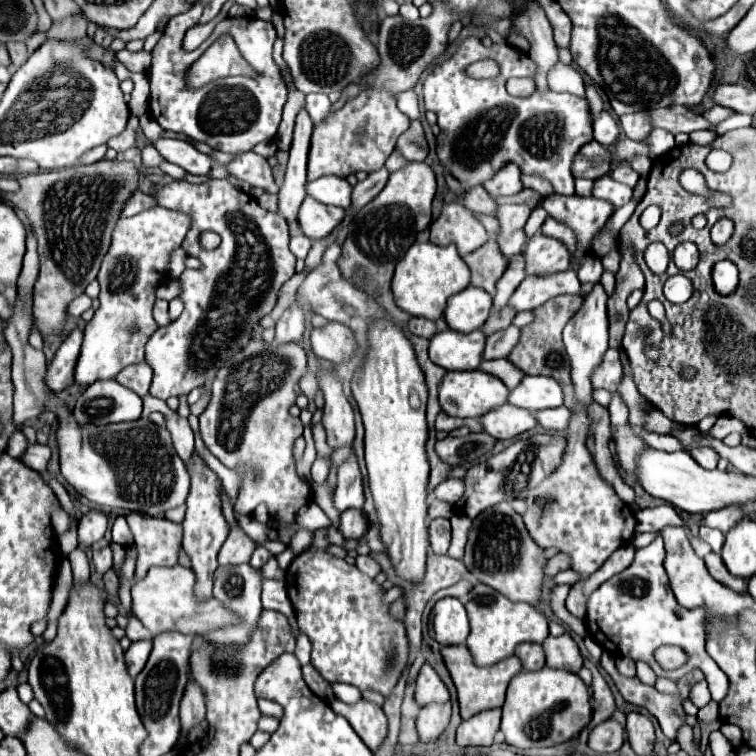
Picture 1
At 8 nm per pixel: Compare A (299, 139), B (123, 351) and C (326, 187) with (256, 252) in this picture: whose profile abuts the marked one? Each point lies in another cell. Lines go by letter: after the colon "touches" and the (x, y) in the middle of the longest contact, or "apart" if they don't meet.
A: touches (282, 216)
B: touches (183, 214)
C: apart

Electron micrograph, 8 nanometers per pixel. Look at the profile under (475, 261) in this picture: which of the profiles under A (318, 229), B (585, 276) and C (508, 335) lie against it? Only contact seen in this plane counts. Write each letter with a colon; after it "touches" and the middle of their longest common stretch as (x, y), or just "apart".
A: apart
B: apart
C: apart

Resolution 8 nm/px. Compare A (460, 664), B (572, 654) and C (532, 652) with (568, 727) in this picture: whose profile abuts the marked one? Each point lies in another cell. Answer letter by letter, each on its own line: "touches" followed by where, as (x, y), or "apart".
A: touches (507, 686)
B: touches (562, 669)
C: touches (534, 670)

